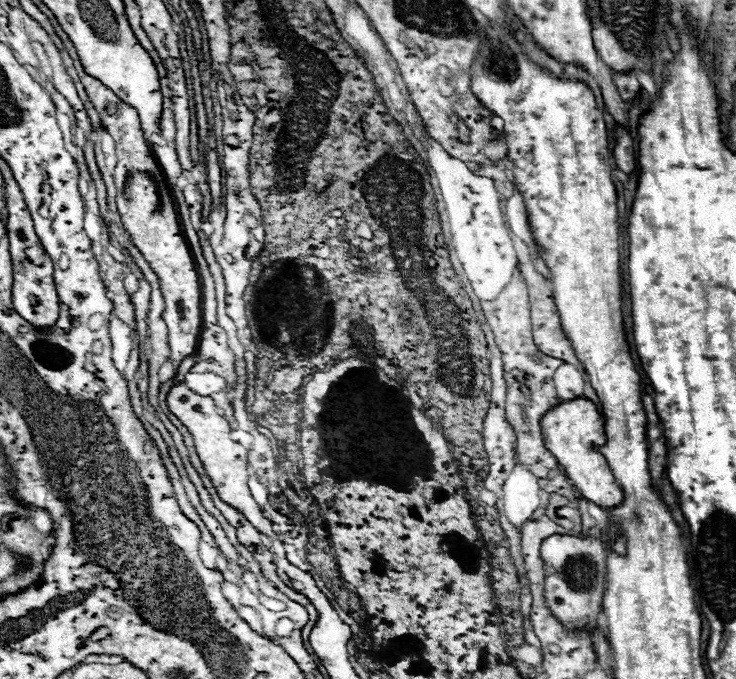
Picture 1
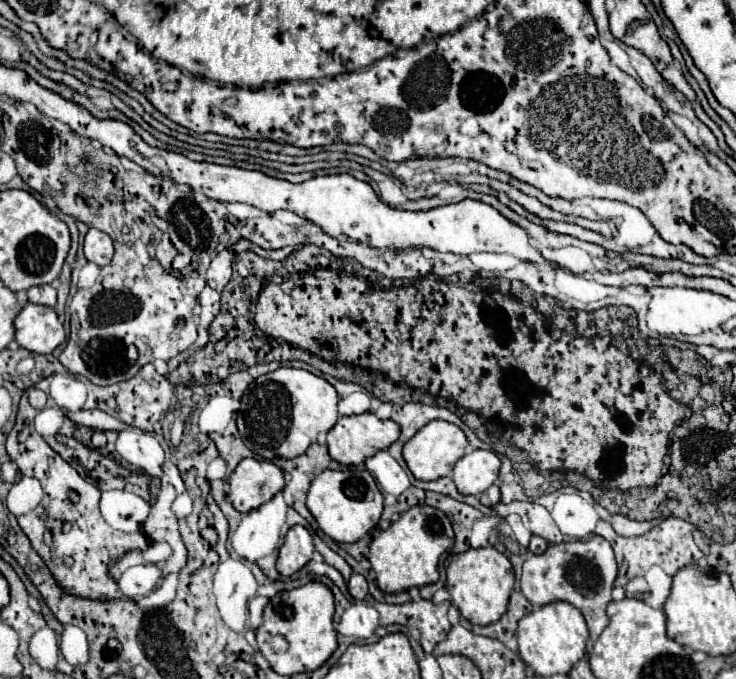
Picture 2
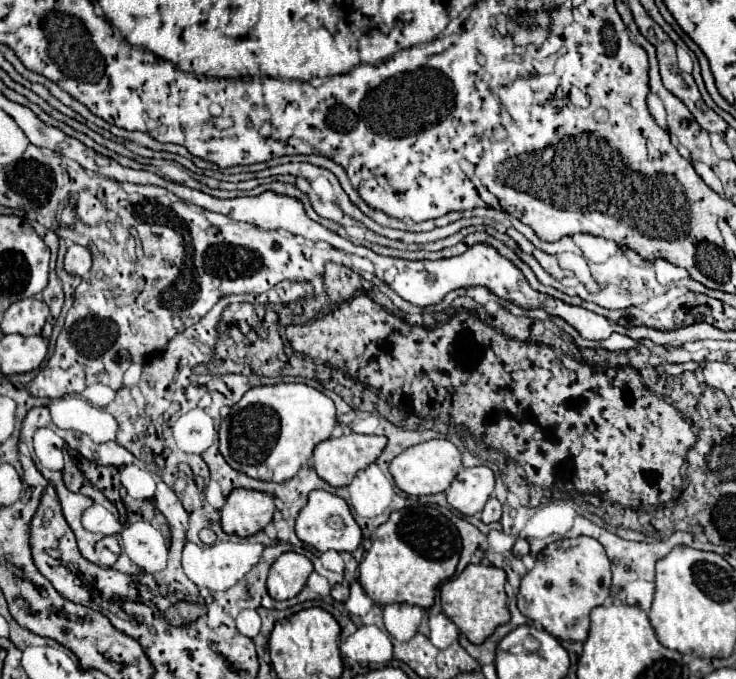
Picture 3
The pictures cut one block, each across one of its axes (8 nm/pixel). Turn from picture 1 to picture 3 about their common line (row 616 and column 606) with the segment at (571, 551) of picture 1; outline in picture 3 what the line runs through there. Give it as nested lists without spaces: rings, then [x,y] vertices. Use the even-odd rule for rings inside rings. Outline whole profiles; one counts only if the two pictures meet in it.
[[[588,536],[556,540],[538,554],[534,570],[524,576],[518,594],[518,608],[526,618],[540,624],[558,640],[584,642],[590,630],[590,610],[604,604],[610,596],[610,586],[610,560],[598,540]]]

